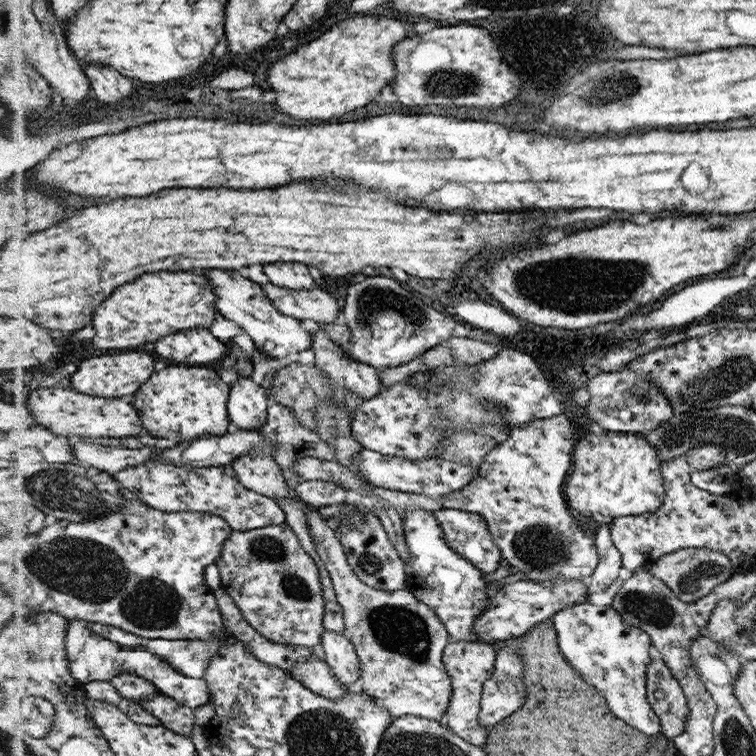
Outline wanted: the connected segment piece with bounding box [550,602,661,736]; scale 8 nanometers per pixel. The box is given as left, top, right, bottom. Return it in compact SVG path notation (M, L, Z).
M589 602L568 606L550 618L557 630L557 643L571 667L584 681L598 690L614 716L642 731L657 736L661 721L648 698L648 670L655 653L653 640L646 631L630 626L614 607L599 606Z

